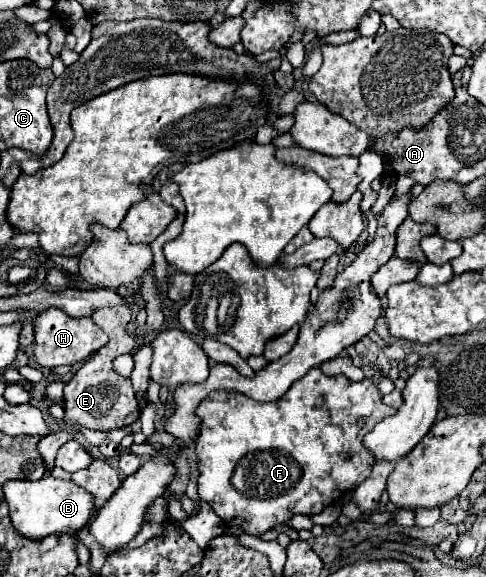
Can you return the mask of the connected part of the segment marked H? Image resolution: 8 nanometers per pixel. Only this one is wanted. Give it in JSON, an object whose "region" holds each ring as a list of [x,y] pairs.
{"region":[[[47,308],[33,320],[35,328],[35,362],[41,368],[57,368],[63,364],[85,362],[93,352],[107,344],[107,334],[91,318],[71,318],[59,308]]]}

